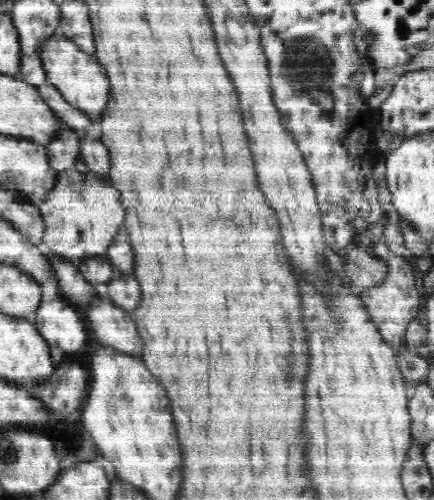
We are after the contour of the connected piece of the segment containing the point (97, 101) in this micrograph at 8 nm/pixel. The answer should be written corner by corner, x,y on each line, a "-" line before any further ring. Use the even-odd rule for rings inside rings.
58,34
48,40
41,50
42,64
50,85
54,85
62,96
92,120
100,121
110,96
109,75
94,55
87,54
76,43

